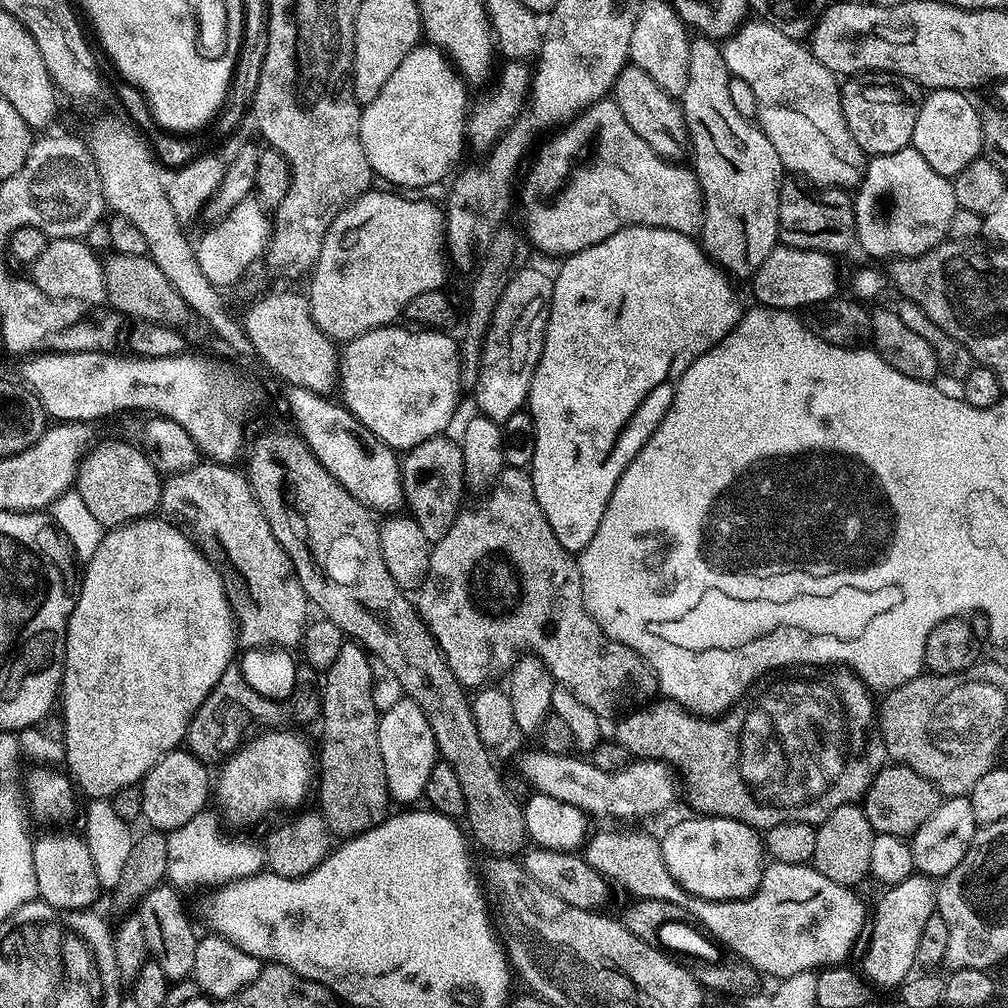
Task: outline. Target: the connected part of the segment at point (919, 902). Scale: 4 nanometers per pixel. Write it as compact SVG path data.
M913 874L906 882L898 882L887 889L888 892L876 904L876 917L870 920L868 953L864 956L863 975L873 985L893 984L899 986L913 975L917 967L916 955L918 942L922 935L922 926L926 926L926 918L937 911L936 888L929 877Z

